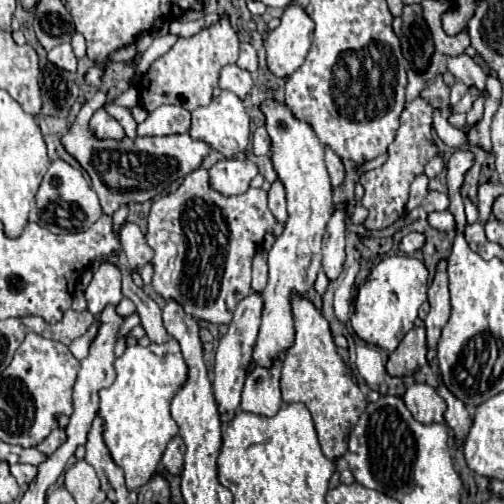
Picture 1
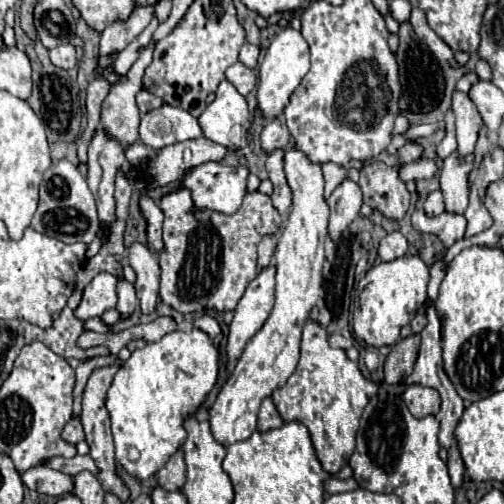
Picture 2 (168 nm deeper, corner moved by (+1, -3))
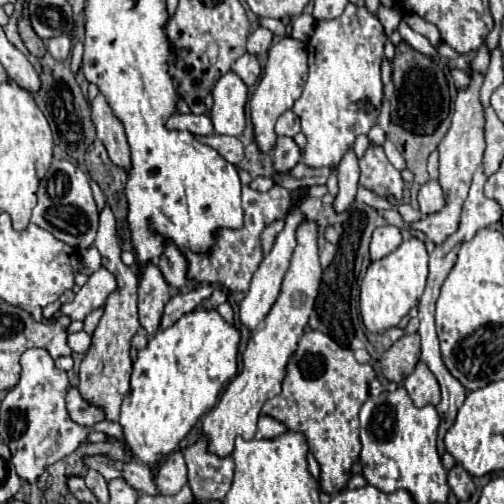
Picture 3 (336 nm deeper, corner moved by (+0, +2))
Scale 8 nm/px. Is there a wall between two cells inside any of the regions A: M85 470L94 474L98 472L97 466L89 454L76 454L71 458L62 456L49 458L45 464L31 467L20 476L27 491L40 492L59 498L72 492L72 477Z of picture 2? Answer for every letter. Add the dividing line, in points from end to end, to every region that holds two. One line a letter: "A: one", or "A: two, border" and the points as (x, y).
A: two, border (44, 465), (65, 472), (71, 477)

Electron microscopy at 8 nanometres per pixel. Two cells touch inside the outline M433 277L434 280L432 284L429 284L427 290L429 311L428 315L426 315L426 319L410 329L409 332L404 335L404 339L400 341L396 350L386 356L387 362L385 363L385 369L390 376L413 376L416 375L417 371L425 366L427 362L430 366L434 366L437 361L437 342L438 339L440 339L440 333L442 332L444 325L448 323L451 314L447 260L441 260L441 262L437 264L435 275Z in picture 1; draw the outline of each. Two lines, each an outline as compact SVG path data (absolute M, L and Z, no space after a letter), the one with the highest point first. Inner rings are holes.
M447 260L437 264L434 280L427 290L429 311L422 325L425 327L427 340L427 362L434 366L437 361L437 342L444 325L451 314L450 293L448 288Z
M422 323L416 324L404 335L394 352L387 354L385 369L394 377L413 376L427 363L426 331Z

